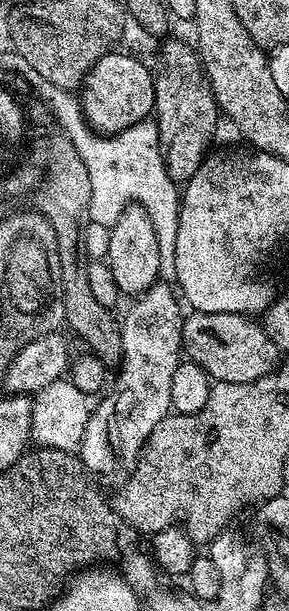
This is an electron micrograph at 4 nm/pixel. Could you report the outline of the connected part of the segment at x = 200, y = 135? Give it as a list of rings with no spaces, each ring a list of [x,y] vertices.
[[[166,40],[161,49],[161,61],[165,71],[156,78],[157,104],[155,122],[161,140],[162,155],[165,157],[166,171],[176,183],[190,181],[199,171],[210,152],[213,132],[217,129],[219,106],[213,98],[213,89],[206,77],[198,50],[185,41]]]

